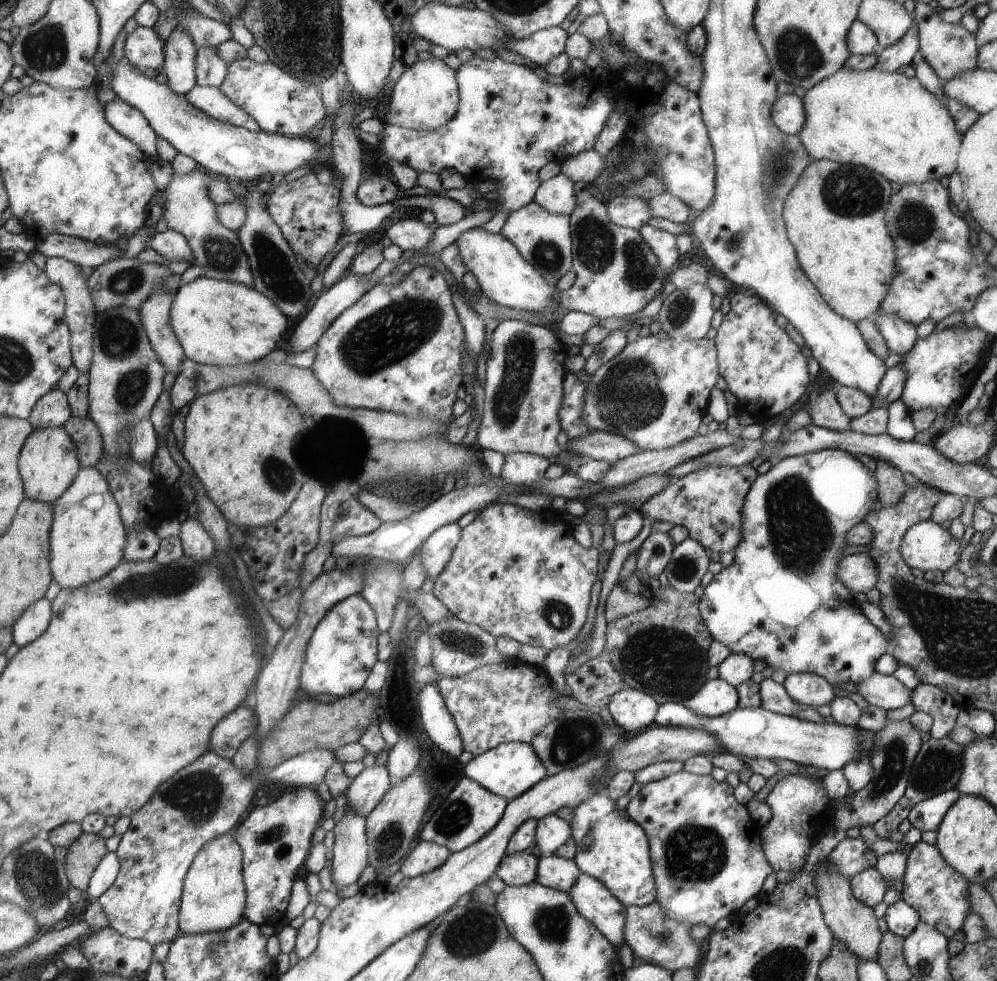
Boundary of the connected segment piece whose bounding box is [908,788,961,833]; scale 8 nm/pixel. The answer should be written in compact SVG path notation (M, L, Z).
M954 788L917 802L909 812L908 820L921 833L937 832L940 822L943 822L948 810L955 805L960 795L960 792Z

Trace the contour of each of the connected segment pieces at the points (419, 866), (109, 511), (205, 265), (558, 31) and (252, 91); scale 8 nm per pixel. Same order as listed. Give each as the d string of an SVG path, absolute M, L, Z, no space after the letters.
M420 841L401 862L400 870L405 877L415 877L442 866L450 855L450 850L440 844Z
M98 467L80 469L70 490L55 503L52 532L52 568L61 588L82 588L102 580L125 561L128 546L127 525L111 482Z
M197 168L187 174L179 174L174 170L174 176L166 186L166 210L163 217L167 226L186 238L194 256L194 264L203 268L206 277L254 287L251 263L243 243L237 231L219 222L214 212L214 202L208 198L208 186L212 186L212 178Z
M559 25L548 27L544 30L532 34L531 37L516 40L510 38L506 43L506 48L518 52L539 66L546 66L552 62L558 54L564 52L568 32Z
M246 57L228 65L228 74L219 88L242 110L246 110L264 132L280 134L290 138L303 138L325 118L321 89L294 78L272 61L256 63Z

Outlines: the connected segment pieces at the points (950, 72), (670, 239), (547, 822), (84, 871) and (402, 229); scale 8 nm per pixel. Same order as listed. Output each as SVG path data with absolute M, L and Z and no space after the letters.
M929 3L918 4L915 10L911 10L914 22L918 26L921 57L928 62L938 78L943 81L952 80L960 74L966 74L968 70L976 70L978 66L979 45L975 41L975 34L971 34L961 23L950 24L942 20L941 13L930 7Z
M646 225L640 228L644 242L655 252L656 258L664 268L673 269L677 265L680 256L677 246L677 236L668 231L661 231L653 226Z
M555 814L539 820L535 832L540 857L549 857L572 836L571 824Z
M84 833L69 848L66 867L73 886L83 894L88 893L94 873L110 851L108 842L100 834Z
M396 220L388 226L388 230L384 235L401 248L403 252L406 250L419 251L420 248L425 248L424 246L430 236L434 236L434 226L436 229L440 227L438 222L432 224L424 224L421 220Z

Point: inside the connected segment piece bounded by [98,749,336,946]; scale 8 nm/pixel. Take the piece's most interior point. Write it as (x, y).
(206, 798)

